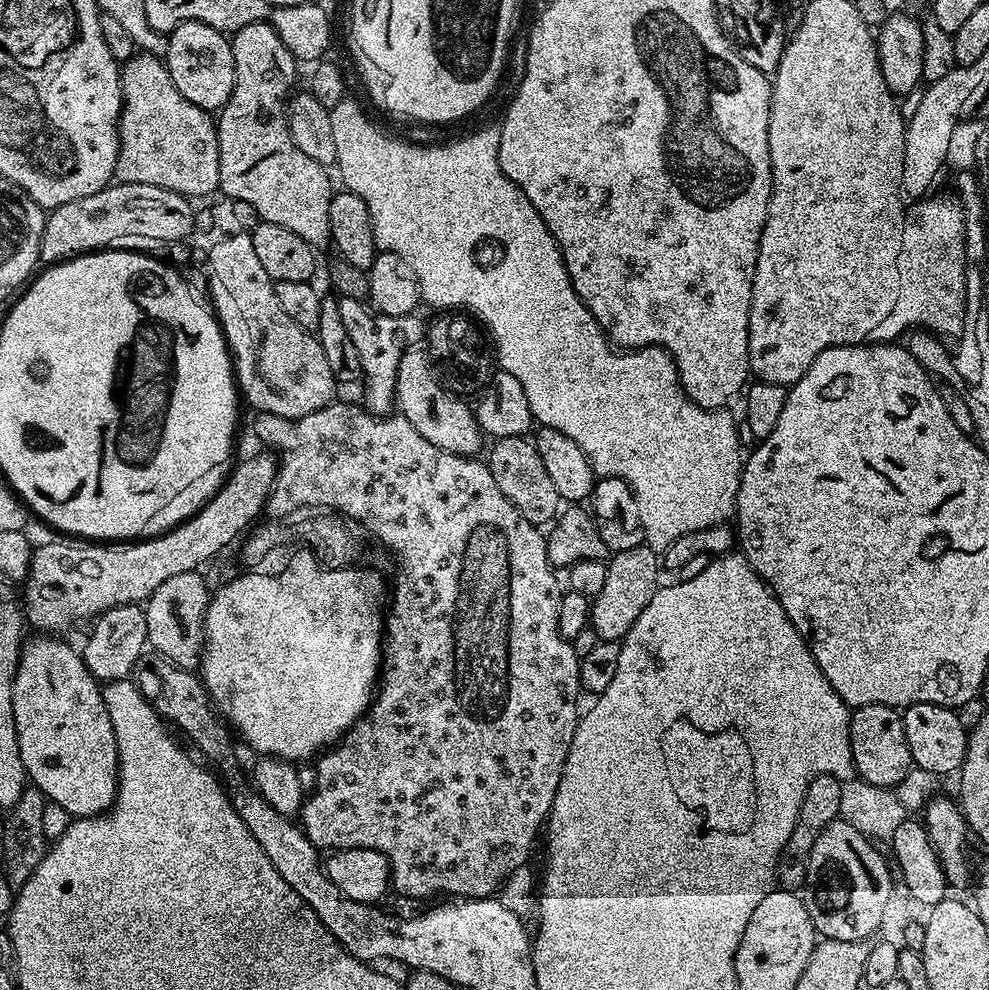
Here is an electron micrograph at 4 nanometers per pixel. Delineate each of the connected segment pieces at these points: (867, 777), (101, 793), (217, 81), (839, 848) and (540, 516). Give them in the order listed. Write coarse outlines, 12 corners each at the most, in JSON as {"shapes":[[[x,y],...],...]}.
{"shapes":[[[881,704],[850,712],[859,779],[895,789],[914,767],[903,715]],[[36,634],[12,683],[31,787],[72,818],[116,800],[118,746],[83,655]],[[182,20],[167,33],[174,86],[209,114],[236,77],[231,39]],[[839,818],[817,832],[802,899],[821,937],[868,940],[894,876]],[[527,435],[491,441],[486,455],[498,490],[530,523],[562,508]]]}

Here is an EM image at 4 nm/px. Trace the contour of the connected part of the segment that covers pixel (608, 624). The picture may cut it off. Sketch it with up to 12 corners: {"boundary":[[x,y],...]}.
{"boundary":[[647,544],[607,561],[595,639],[623,641],[661,583]]}

